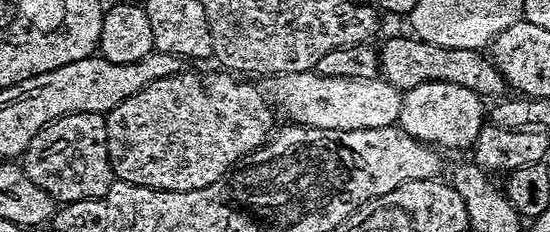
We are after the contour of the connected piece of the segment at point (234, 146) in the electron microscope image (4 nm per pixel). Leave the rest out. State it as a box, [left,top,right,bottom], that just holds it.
[105,69,275,191]

